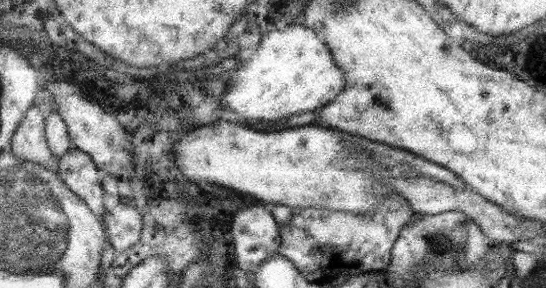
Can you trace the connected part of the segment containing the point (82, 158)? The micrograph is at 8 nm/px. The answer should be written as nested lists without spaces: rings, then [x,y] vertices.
[[[75,149],[61,157],[57,172],[88,203],[92,212],[103,220],[103,179],[107,173],[101,173],[87,153]]]

